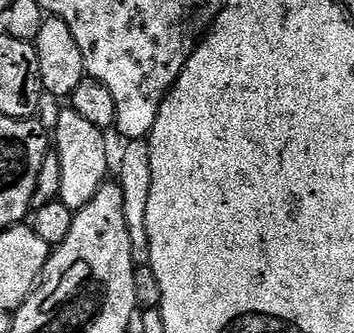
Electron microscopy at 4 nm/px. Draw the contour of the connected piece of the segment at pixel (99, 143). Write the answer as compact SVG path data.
M70 108L56 118L56 138L54 134L54 152L59 156L62 164L62 188L58 201L66 204L66 208L72 211L81 210L103 188L104 183L109 181L108 174L108 142L105 131L90 124L83 116L78 116Z

